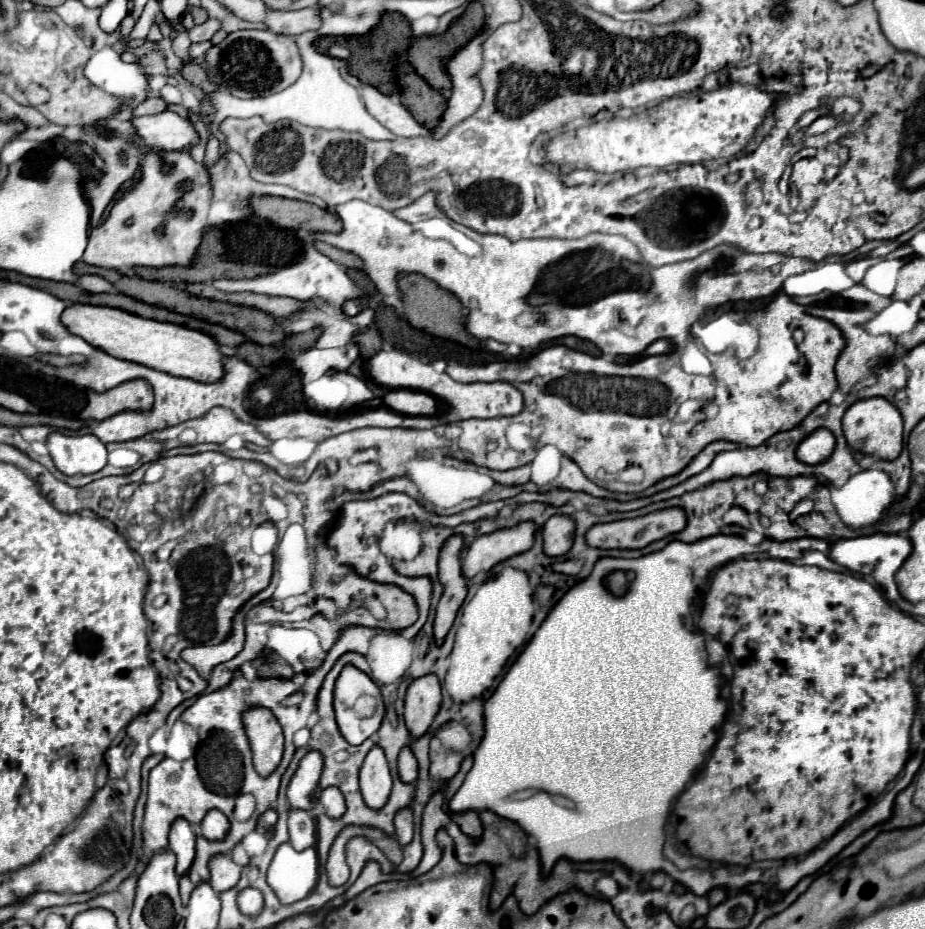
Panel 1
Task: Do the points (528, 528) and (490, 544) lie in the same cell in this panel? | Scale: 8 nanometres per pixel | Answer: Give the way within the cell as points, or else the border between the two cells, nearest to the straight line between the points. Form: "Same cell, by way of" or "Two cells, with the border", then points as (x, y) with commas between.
Same cell, by way of (509, 538)

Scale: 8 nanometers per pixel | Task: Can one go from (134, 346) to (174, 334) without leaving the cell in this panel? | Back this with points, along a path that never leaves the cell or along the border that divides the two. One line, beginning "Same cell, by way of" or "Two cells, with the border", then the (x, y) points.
Same cell, by way of (154, 338)

